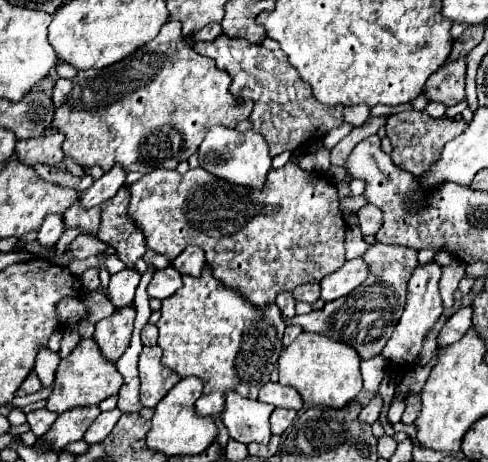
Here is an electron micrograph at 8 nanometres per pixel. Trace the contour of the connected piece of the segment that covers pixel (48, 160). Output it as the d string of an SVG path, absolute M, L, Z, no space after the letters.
M57 132L53 136L17 140L15 152L19 156L19 162L25 166L35 166L35 164L59 166L63 162L63 152L61 152L63 140L65 140L65 136L61 132Z

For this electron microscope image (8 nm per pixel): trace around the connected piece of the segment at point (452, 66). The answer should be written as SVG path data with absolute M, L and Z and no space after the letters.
M465 58L445 62L425 84L425 94L431 102L453 106L465 98Z

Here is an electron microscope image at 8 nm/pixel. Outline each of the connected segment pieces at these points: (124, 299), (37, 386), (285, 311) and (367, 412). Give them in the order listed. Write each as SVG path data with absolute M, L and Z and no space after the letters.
M121 270L117 274L111 276L109 286L107 286L107 298L115 308L123 308L129 306L133 302L135 296L135 288L141 280L141 274L137 270Z
M31 372L31 374L23 380L23 384L21 384L21 388L19 388L19 394L25 396L25 394L33 394L33 392L37 392L37 390L41 390L41 382L39 382L37 374Z
M283 292L277 296L277 306L281 308L281 314L285 320L293 318L295 316L295 300L293 300L293 294L291 292Z
M375 394L371 398L371 402L361 410L359 422L361 424L373 424L379 418L379 414L381 414L381 398L379 398L379 394Z

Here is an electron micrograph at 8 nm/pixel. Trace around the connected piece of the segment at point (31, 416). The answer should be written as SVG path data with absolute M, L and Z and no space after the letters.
M43 408L43 410L29 412L27 414L27 422L29 422L31 430L35 432L35 436L43 436L51 428L51 424L57 420L57 416L59 416L57 412L51 412L51 410Z

